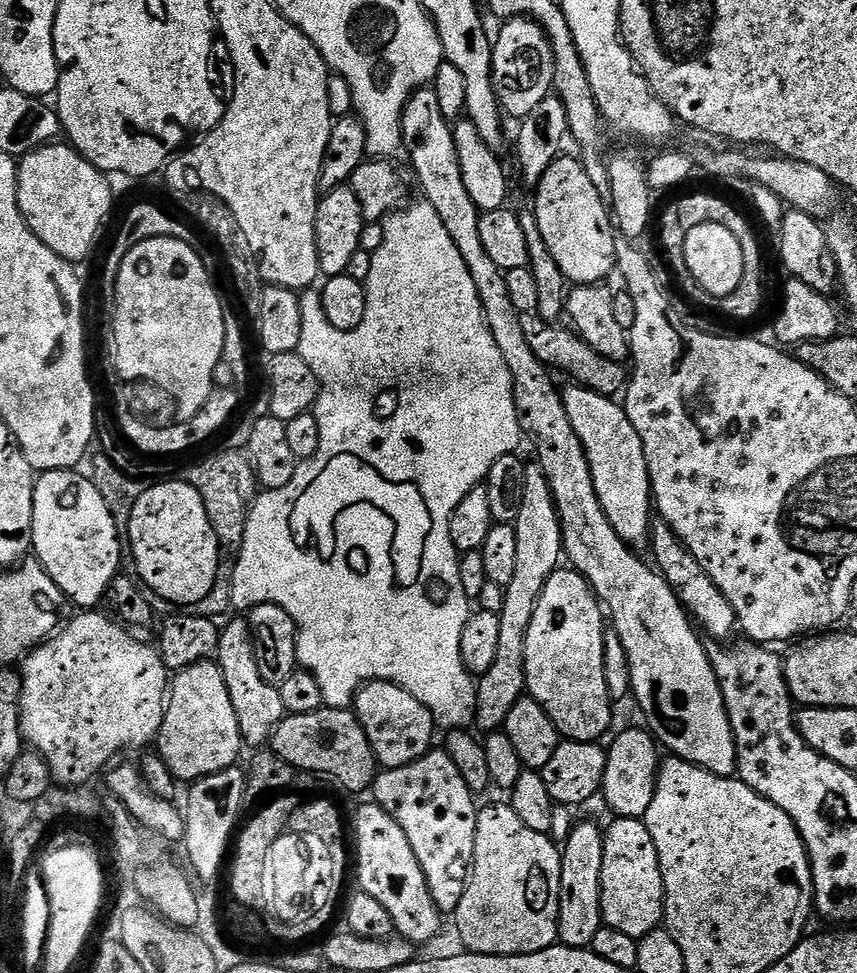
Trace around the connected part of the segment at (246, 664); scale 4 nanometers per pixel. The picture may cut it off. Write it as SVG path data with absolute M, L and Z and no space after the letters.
M240 618L223 625L218 663L222 678L226 678L226 690L230 690L230 702L234 702L234 714L238 714L241 741L245 745L267 745L276 732L276 727L284 721L286 713L279 687L266 682L266 678L262 678L262 670L258 670L256 642L252 638L252 628L247 619Z

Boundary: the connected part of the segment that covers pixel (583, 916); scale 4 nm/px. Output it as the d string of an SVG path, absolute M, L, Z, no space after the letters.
M577 823L560 854L558 940L566 948L588 948L604 924L602 914L602 854L604 832L596 824Z

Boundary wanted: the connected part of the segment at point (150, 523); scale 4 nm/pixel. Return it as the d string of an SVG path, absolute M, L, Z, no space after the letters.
M183 479L168 480L165 484L145 487L142 498L134 506L130 514L130 530L126 544L132 547L132 556L136 559L135 575L142 581L145 589L157 592L164 600L172 604L180 604L189 600L195 606L214 586L218 578L218 570L222 559L222 549L212 529L210 518L206 514L206 506L202 502L202 494L194 486L185 484Z

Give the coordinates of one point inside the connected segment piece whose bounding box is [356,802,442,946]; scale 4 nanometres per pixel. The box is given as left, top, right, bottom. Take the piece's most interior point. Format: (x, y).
(390, 871)

